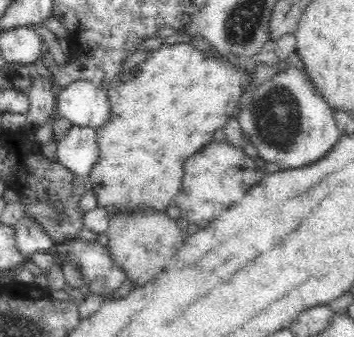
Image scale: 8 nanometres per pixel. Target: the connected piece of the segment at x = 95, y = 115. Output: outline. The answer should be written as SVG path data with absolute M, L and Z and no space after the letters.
M77 80L57 91L57 114L73 125L97 130L110 118L110 104L105 89L87 80Z

